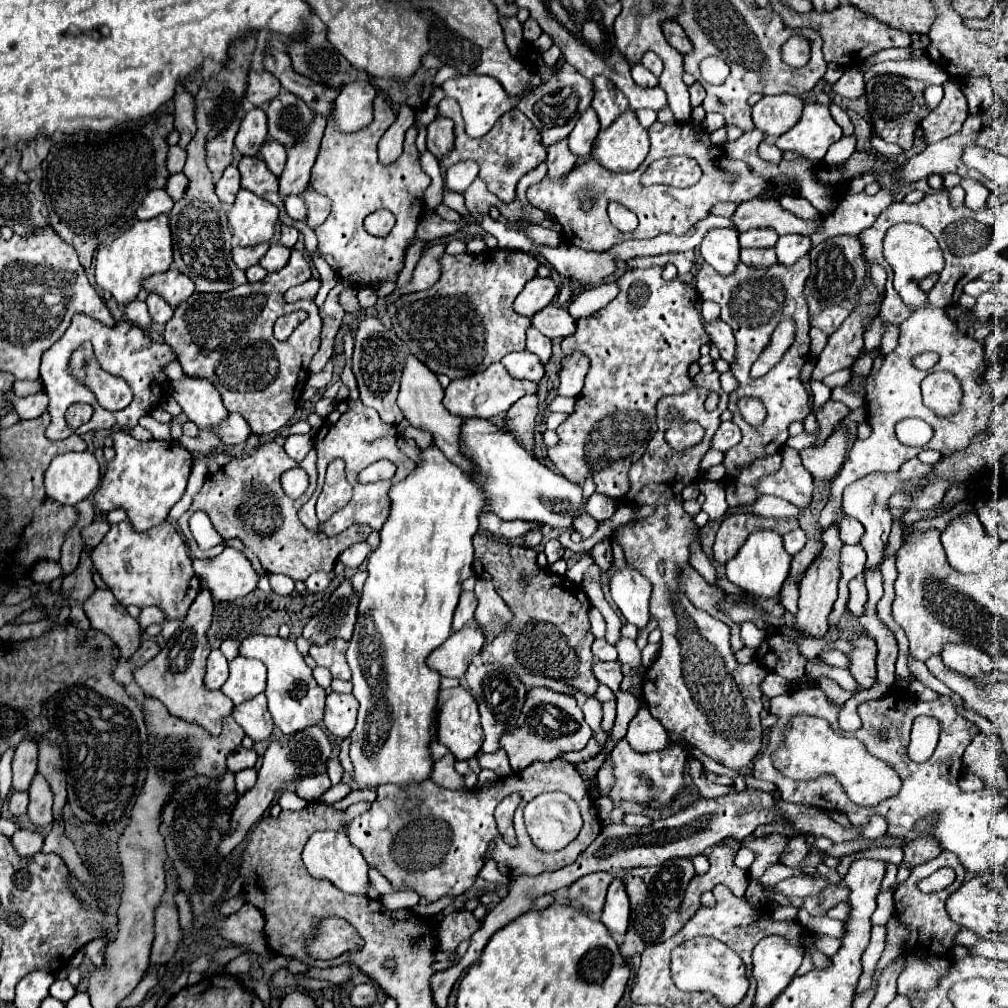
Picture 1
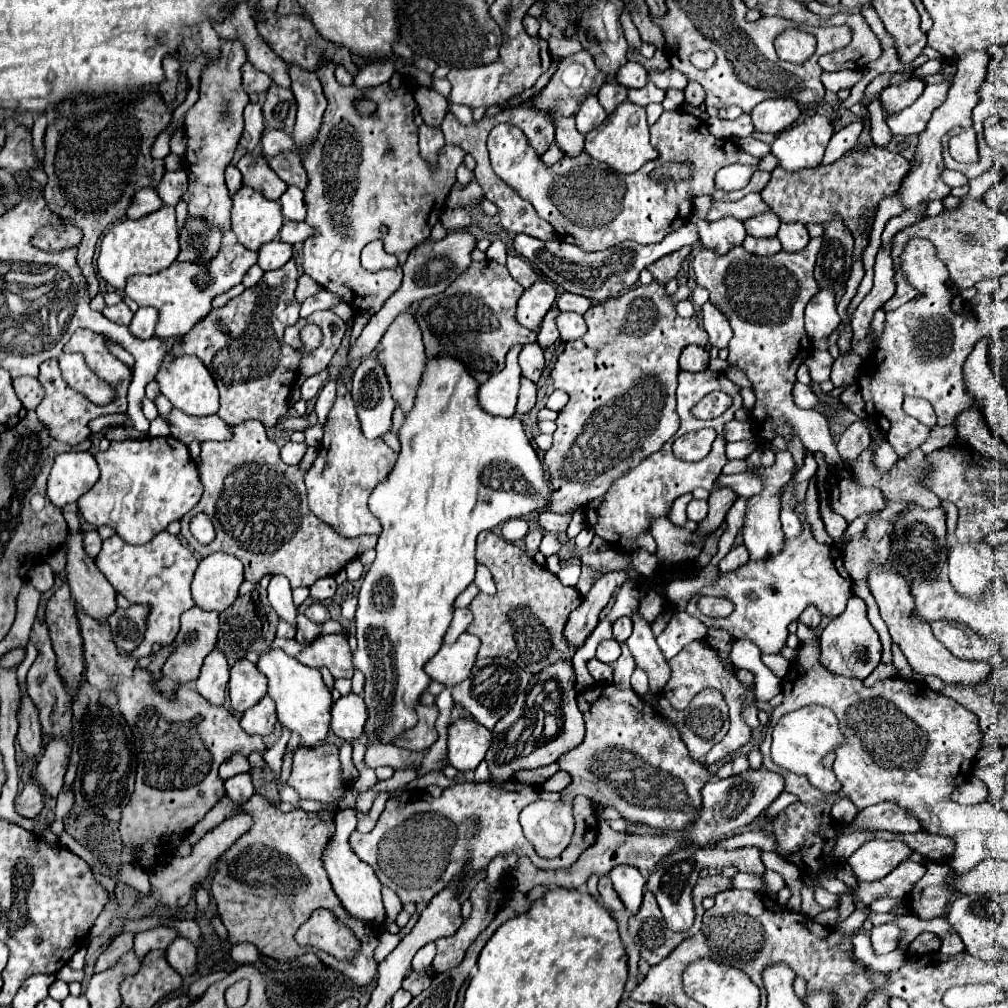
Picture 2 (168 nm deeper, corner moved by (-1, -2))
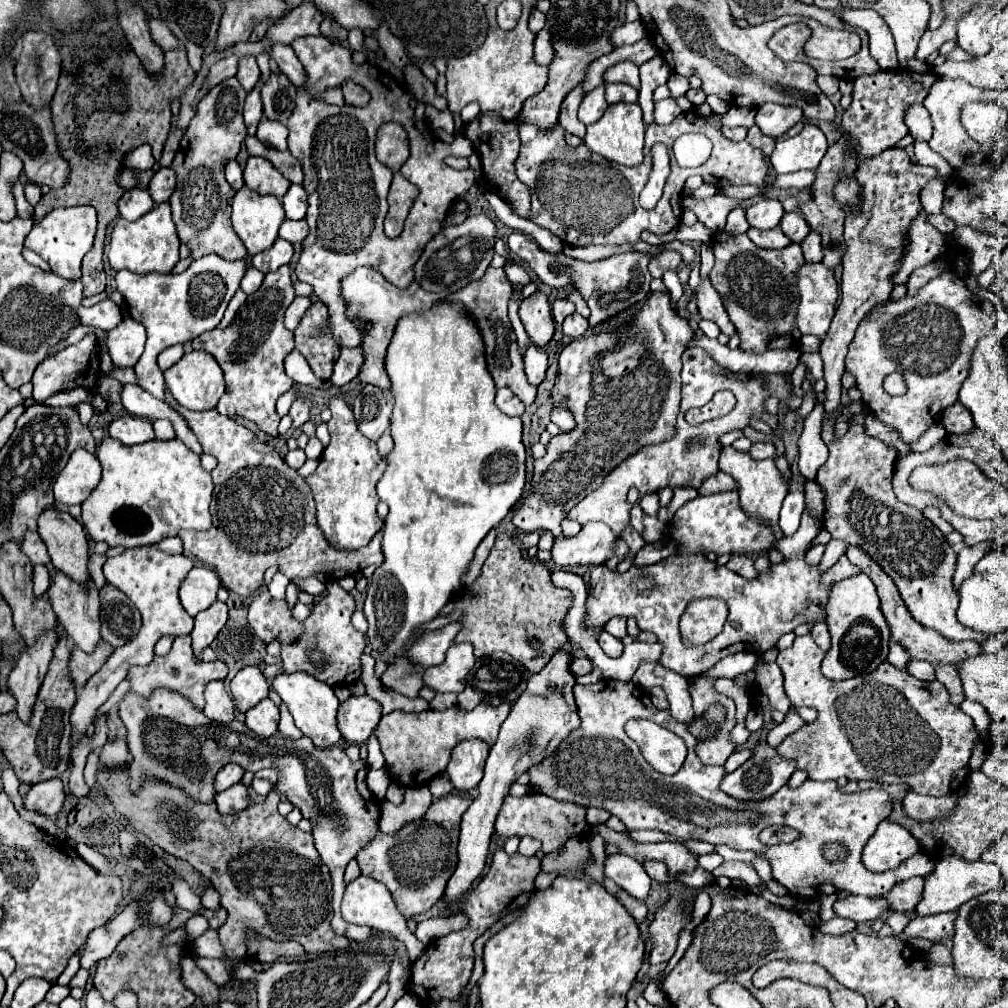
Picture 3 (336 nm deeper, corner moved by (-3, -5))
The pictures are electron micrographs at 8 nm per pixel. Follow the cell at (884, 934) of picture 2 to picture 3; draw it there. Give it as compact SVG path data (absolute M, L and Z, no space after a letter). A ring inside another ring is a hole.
M956 912L924 916L924 918L918 916L900 934L894 936L896 940L904 940L904 942L908 942L910 938L926 938L930 942L948 940L954 934L954 920L956 920Z

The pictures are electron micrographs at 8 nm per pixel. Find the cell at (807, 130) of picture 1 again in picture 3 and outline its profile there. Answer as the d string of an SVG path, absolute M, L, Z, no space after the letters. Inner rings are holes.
M806 124L800 134L794 138L778 140L774 152L770 154L770 162L776 174L790 174L796 170L818 168L828 148L824 132L816 124Z

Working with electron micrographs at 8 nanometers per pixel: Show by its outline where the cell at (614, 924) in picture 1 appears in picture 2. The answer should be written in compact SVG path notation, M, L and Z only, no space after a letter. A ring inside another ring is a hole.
M618 865L614 867L610 873L610 879L614 883L614 889L618 891L622 903L626 905L626 909L636 915L644 897L644 885L646 885L646 877L632 865Z

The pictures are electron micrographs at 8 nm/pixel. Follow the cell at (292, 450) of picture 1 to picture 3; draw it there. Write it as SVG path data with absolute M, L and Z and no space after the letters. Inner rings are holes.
M298 448L298 450L290 450L288 454L286 454L286 464L290 466L290 468L294 468L294 470L298 470L304 462L306 462L306 454Z

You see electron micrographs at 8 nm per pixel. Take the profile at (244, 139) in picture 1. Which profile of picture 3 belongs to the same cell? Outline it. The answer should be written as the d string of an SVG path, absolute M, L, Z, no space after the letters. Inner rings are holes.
M254 88L244 104L244 122L250 136L256 136L256 128L262 118L262 100L260 100L260 88Z

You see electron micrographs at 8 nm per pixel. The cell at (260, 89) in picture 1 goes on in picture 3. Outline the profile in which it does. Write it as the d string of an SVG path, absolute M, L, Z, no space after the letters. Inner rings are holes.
M248 56L248 58L242 58L240 60L240 66L238 66L238 74L236 74L238 82L242 84L242 88L246 92L250 92L256 82L260 80L260 70L258 70L258 64L256 64L256 58Z

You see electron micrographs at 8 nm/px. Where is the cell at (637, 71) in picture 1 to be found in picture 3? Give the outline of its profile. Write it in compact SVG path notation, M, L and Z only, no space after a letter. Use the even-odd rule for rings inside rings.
M620 62L612 68L606 70L604 74L606 82L622 82L622 84L630 84L634 88L640 88L640 74L638 74L638 66L632 62Z

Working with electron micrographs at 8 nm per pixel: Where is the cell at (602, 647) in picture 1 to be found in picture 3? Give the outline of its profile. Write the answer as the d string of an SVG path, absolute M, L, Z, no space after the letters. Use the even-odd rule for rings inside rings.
M608 632L600 634L600 640L598 640L598 642L600 642L602 650L604 650L610 658L620 658L622 652L624 652L624 644L622 644L618 638L608 636Z

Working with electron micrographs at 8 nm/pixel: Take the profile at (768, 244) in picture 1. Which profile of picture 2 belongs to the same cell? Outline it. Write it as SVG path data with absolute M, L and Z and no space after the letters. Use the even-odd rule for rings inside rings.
M766 211L766 213L760 213L744 221L744 227L746 227L746 233L754 237L774 237L780 227L780 217L776 213Z

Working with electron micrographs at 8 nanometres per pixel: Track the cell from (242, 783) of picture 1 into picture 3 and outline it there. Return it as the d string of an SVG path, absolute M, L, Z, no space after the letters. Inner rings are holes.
M242 782L232 784L230 788L226 788L226 790L216 794L216 804L218 804L218 812L220 814L232 814L232 812L244 810L250 804L248 788Z

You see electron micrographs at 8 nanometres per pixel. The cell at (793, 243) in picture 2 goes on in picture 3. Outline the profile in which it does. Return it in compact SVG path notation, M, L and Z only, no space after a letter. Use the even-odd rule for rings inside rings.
M788 212L782 216L780 220L780 228L782 232L796 244L800 244L808 234L810 234L810 228L808 228L808 222L802 218L802 214L798 212Z

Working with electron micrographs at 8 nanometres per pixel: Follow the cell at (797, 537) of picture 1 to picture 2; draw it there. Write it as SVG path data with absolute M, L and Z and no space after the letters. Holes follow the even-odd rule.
M784 505L782 511L780 511L780 521L782 521L782 529L784 529L784 535L790 539L790 537L798 537L800 533L800 519L798 515L794 513L792 505Z

